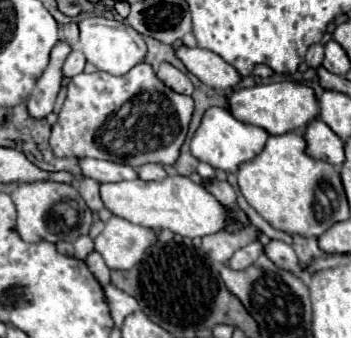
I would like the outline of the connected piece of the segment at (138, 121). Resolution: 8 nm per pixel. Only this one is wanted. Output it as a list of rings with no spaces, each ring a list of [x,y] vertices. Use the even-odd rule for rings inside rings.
[[[147,62],[137,64],[127,74],[129,76],[83,72],[69,80],[65,104],[49,138],[57,158],[101,158],[133,168],[147,162],[173,164],[177,160],[193,114],[193,98],[167,88]],[[131,100],[137,100],[137,104],[127,106]]]

